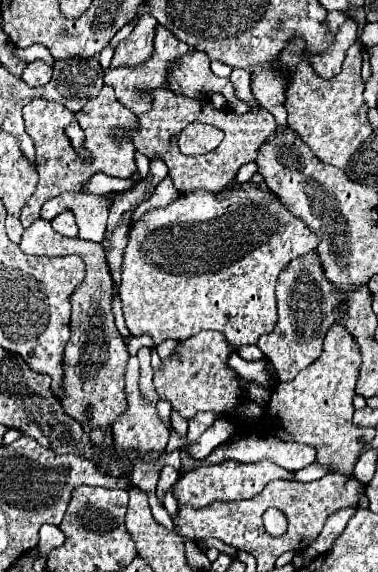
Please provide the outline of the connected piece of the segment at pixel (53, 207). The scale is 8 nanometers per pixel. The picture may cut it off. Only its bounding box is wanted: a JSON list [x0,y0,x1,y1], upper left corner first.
[41,192,111,242]

